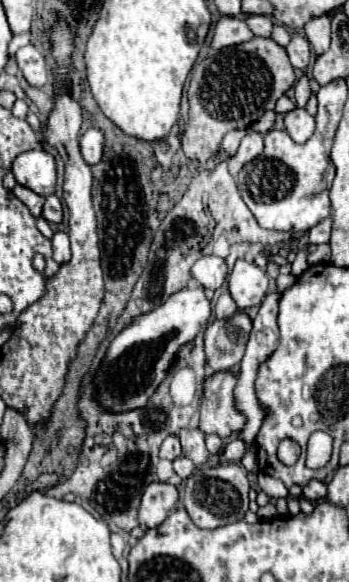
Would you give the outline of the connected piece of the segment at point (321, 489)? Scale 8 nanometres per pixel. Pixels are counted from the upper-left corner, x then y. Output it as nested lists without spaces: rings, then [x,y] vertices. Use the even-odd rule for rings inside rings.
[[[311,480],[311,482],[303,488],[303,496],[305,496],[307,500],[311,500],[311,502],[317,502],[317,500],[325,498],[325,494],[327,494],[327,484],[321,482],[321,480]]]

